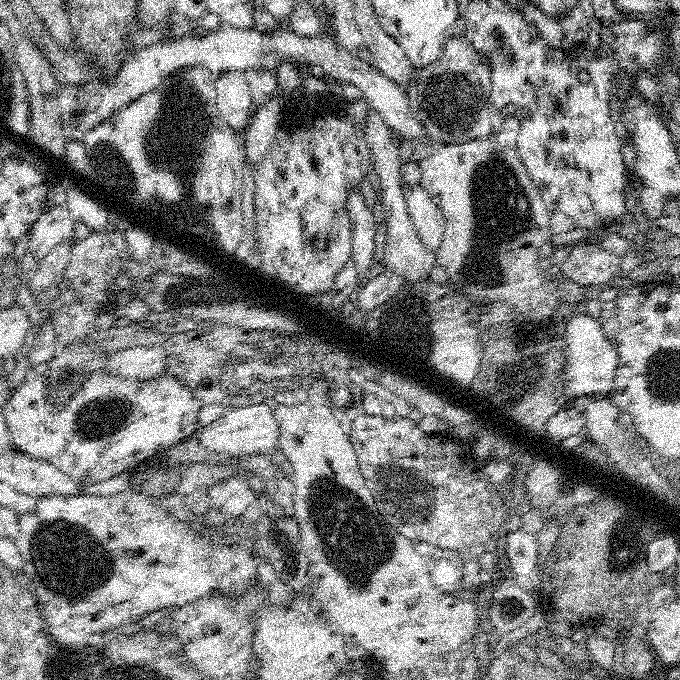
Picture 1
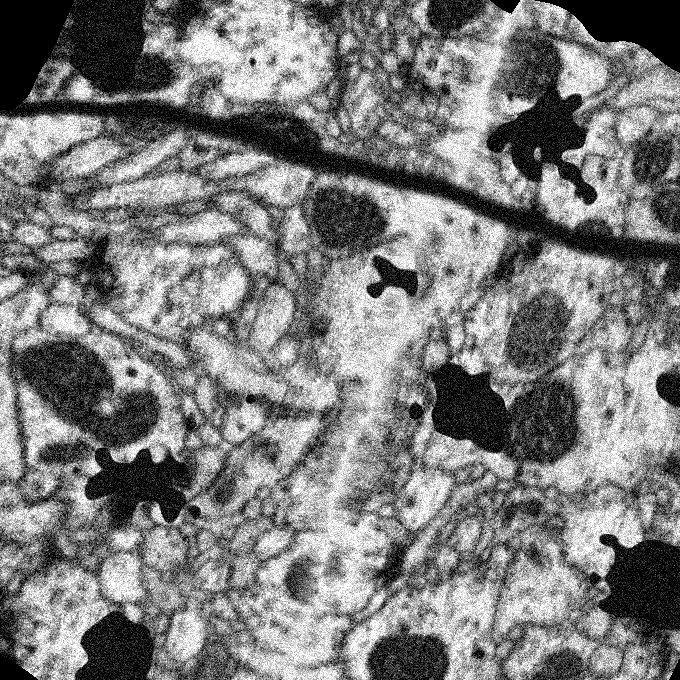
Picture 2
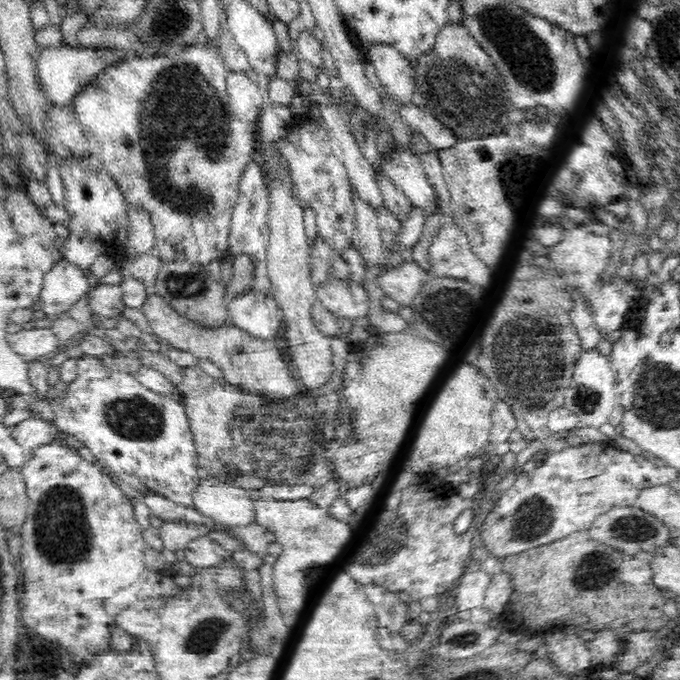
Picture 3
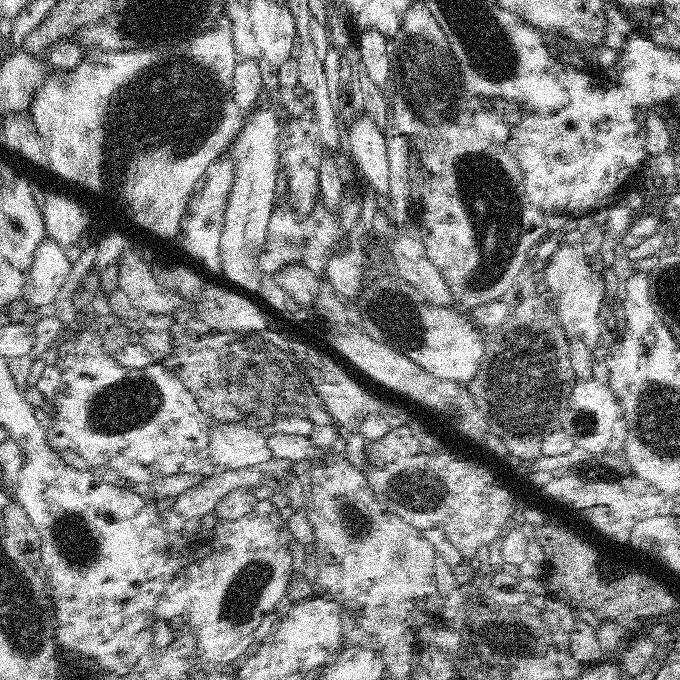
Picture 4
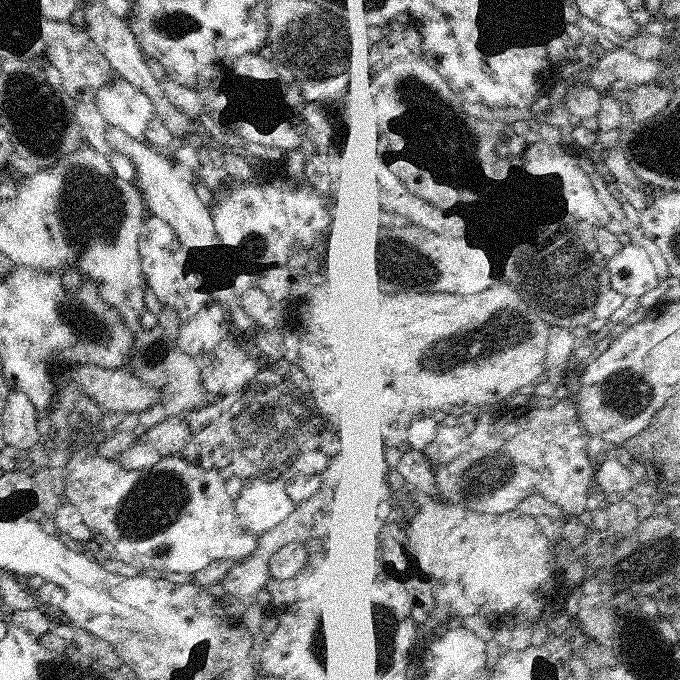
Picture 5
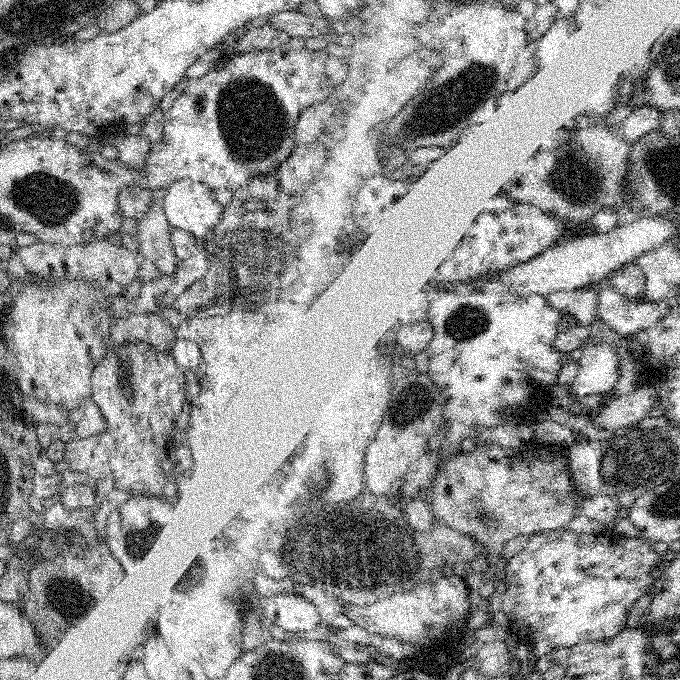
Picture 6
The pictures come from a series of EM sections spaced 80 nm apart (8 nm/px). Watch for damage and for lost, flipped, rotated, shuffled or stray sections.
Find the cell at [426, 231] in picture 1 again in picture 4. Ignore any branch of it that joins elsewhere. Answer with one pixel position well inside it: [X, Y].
[369, 148]

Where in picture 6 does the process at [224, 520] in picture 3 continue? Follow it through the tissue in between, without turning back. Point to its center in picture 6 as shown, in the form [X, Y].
[191, 208]

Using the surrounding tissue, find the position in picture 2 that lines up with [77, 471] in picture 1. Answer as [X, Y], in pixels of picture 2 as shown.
[351, 602]

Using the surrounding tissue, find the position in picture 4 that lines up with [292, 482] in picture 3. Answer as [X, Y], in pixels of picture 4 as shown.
[297, 416]

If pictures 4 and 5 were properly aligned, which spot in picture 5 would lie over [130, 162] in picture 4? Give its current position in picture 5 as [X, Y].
[85, 239]

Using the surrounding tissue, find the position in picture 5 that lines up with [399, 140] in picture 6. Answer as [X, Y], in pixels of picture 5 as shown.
[140, 352]

